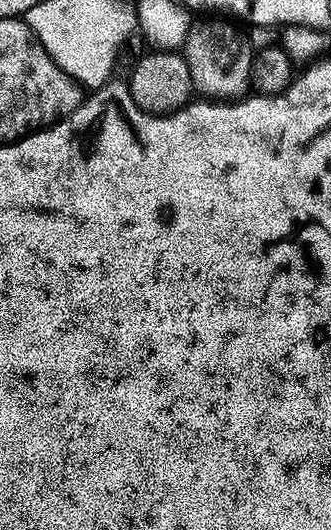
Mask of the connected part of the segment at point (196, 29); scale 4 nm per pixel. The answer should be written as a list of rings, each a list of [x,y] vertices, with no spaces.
[[[222,17],[203,19],[206,19],[203,23],[195,22],[191,26],[184,48],[186,64],[192,73],[194,90],[199,96],[210,101],[238,101],[251,90],[256,52],[250,46],[249,38],[244,31],[242,35],[240,28],[233,27],[238,25]]]

